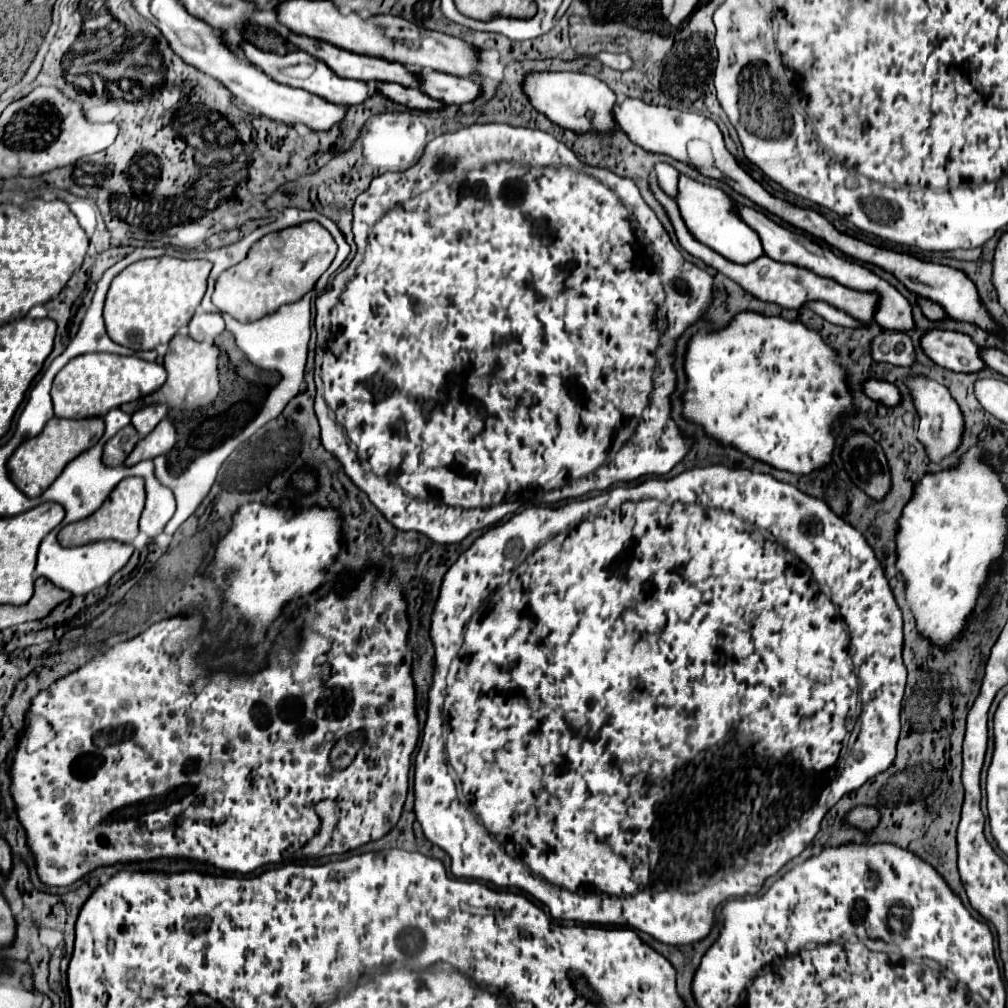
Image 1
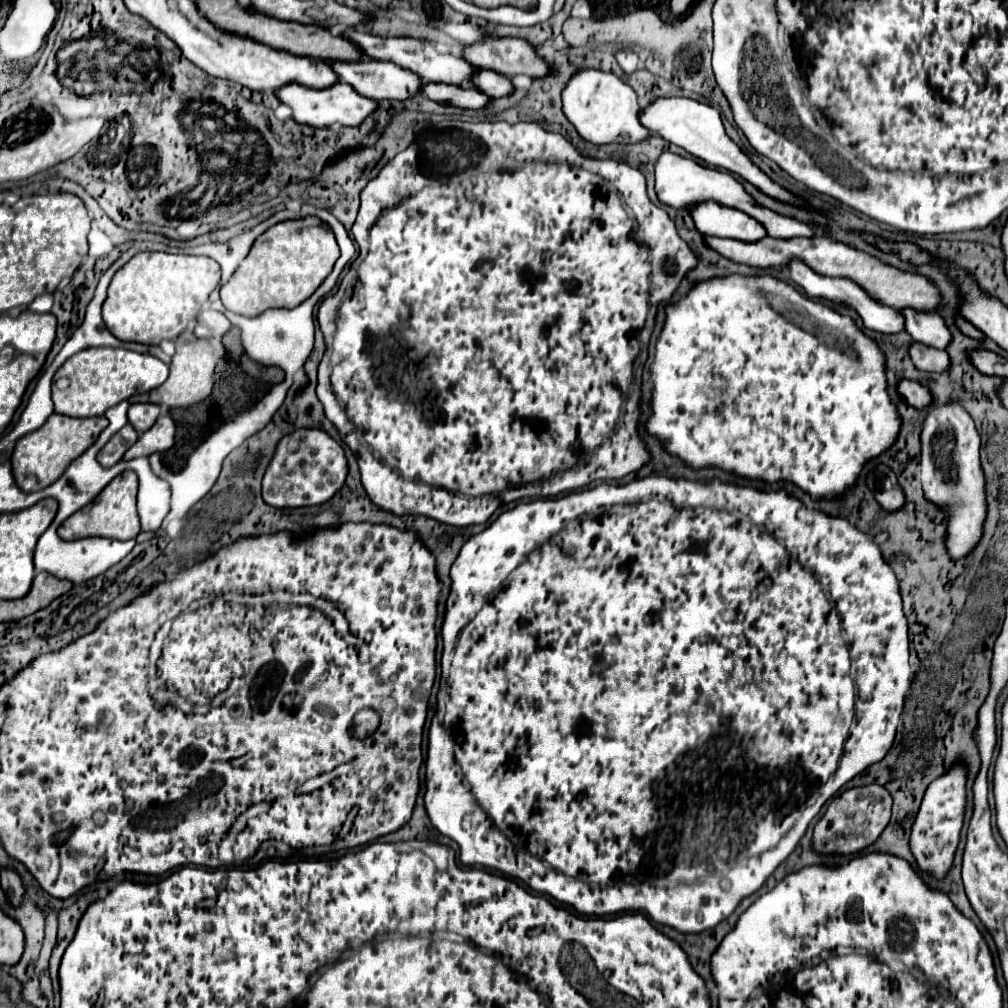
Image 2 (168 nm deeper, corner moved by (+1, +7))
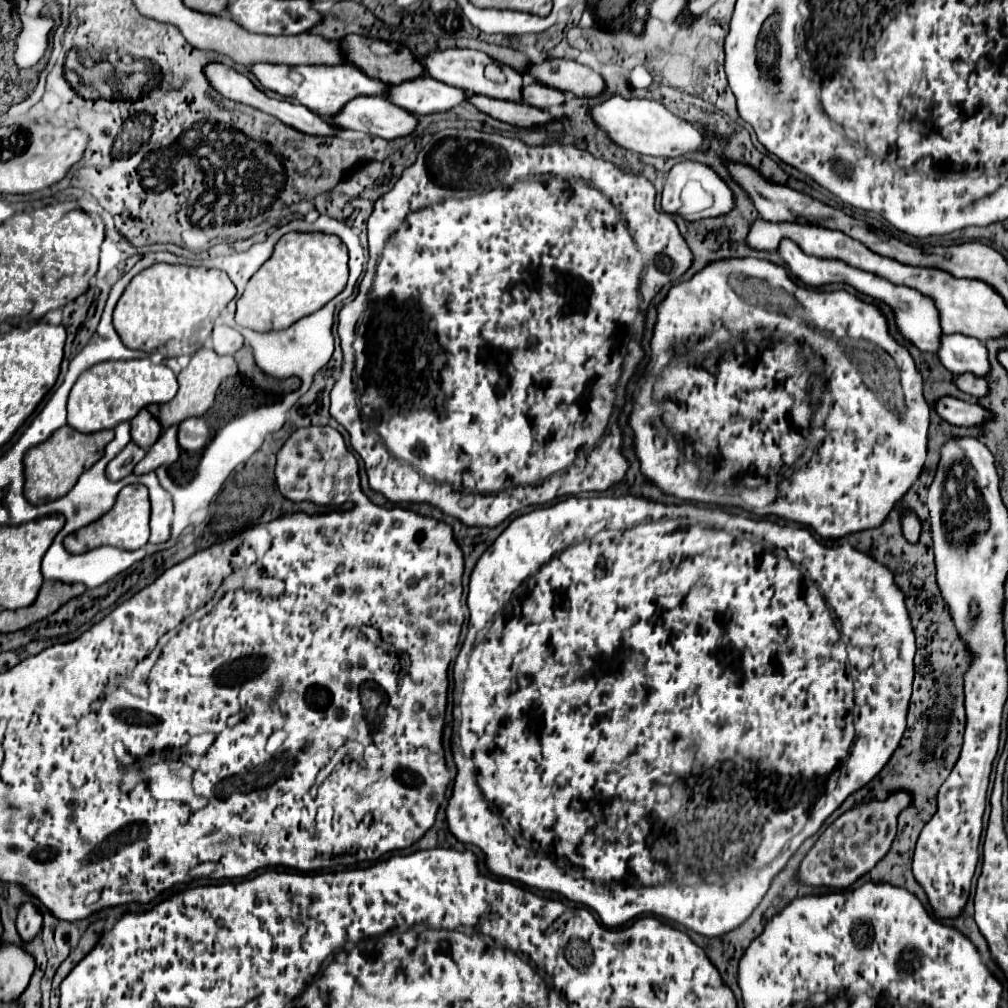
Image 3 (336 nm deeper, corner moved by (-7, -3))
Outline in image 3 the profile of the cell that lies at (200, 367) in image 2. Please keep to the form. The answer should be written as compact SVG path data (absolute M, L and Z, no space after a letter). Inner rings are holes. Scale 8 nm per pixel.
M201 347L189 361L189 365L179 373L179 391L177 395L165 403L165 405L150 404L147 410L154 416L159 417L163 427L171 427L171 425L179 425L181 421L189 419L189 417L201 417L205 415L213 401L215 401L215 393L221 385L223 379L237 375L237 363L233 359L233 355L217 355L213 349L209 347Z

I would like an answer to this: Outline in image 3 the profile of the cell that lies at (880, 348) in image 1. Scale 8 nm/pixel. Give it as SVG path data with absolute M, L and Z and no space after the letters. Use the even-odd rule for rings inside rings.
M963 373L963 375L957 375L953 379L953 383L963 391L963 393L969 393L973 397L985 397L987 395L987 381L983 377L977 377L973 373Z

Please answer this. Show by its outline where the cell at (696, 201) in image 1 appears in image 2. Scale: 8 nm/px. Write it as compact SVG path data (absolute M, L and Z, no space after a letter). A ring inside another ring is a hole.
M715 201L699 203L689 213L691 213L697 229L711 237L759 241L767 235L765 227L759 221L753 221L753 217L749 217L747 213L723 207Z

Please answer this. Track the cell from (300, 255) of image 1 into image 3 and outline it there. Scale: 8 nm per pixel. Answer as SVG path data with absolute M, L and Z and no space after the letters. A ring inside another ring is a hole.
M285 233L271 255L269 261L261 265L261 269L249 279L243 297L245 301L237 301L237 313L235 321L241 327L255 329L255 331L271 331L271 329L287 329L299 319L319 311L327 301L331 301L337 293L343 291L347 283L347 247L337 239L337 235L327 235L327 233Z

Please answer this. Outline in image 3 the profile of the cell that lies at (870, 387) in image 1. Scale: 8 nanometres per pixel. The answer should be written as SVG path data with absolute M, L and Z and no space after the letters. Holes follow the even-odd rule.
M941 397L939 401L935 401L935 411L941 419L957 427L979 425L981 419L985 419L983 407L979 407L977 403L965 403L955 397Z

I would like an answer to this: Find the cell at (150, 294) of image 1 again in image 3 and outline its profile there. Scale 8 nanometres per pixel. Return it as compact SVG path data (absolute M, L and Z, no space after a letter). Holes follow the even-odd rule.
M157 263L141 273L137 273L127 289L123 291L121 299L117 301L117 307L113 311L113 327L119 333L121 341L129 349L139 349L145 353L163 353L165 357L177 357L177 355L193 355L207 337L211 335L216 320L225 311L227 303L235 297L235 285L225 275L225 271L219 269L207 269L207 267L187 267L187 265L169 265L169 263Z

